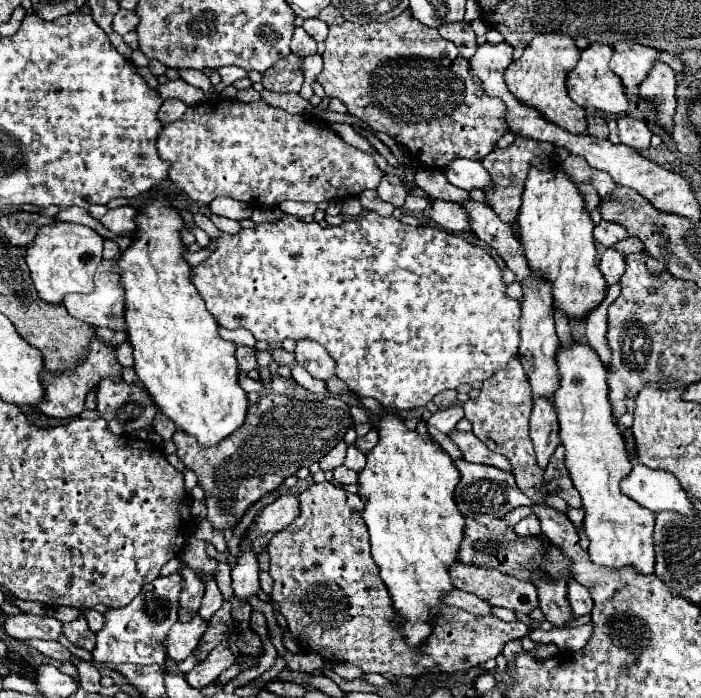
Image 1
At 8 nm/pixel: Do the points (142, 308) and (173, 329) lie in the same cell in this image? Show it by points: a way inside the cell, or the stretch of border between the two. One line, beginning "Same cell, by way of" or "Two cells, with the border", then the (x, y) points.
Same cell, by way of (143, 315)

